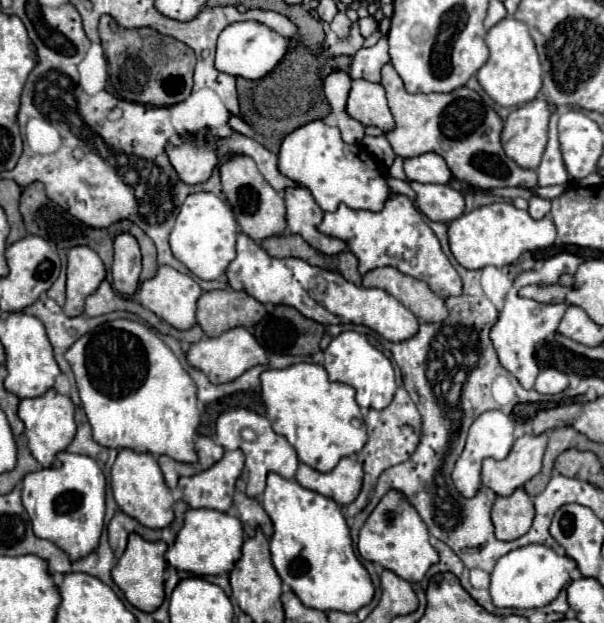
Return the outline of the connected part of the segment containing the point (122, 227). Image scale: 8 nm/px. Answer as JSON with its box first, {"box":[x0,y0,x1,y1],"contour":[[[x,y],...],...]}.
{"box":[21,183,157,281],"contour":[[[31,183],[29,187],[23,189],[23,195],[21,195],[21,215],[23,215],[23,221],[25,221],[25,227],[29,233],[33,235],[41,235],[43,239],[55,243],[57,247],[61,249],[71,249],[71,247],[77,247],[77,245],[87,245],[91,247],[93,251],[97,251],[97,255],[103,259],[105,267],[109,269],[111,267],[111,259],[113,259],[113,239],[121,233],[131,233],[137,241],[139,241],[139,247],[141,247],[141,255],[143,255],[143,271],[141,271],[141,281],[145,279],[151,279],[155,273],[157,273],[157,251],[155,251],[155,245],[153,241],[135,225],[135,223],[129,223],[129,221],[121,221],[113,227],[107,227],[107,229],[93,229],[81,221],[77,221],[69,211],[61,209],[57,203],[53,203],[47,195],[45,195],[45,189],[41,183]]]}

